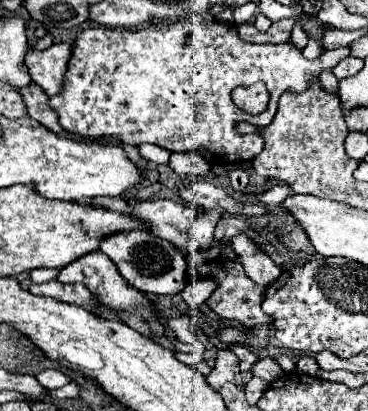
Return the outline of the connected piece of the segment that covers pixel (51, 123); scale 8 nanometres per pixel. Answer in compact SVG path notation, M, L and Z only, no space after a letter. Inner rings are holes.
M32 85L32 87L28 87L28 89L20 89L20 93L24 95L24 101L26 101L26 105L28 105L28 115L30 115L32 119L40 121L44 127L48 127L50 131L54 131L54 133L60 135L60 137L68 137L68 139L92 143L92 141L86 139L86 137L80 137L80 135L74 135L74 133L68 133L68 131L60 129L58 115L56 115L56 111L50 107L50 97L44 93L44 89L40 89L38 85Z

